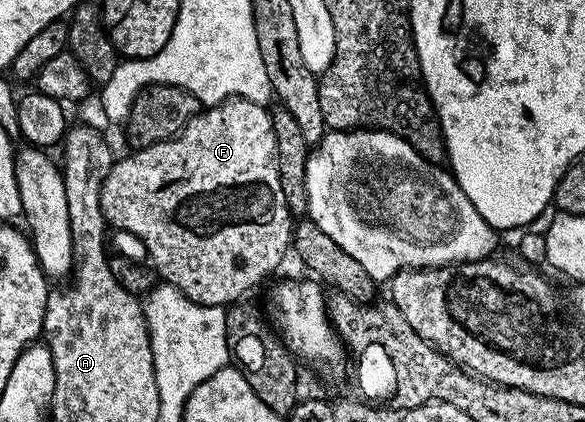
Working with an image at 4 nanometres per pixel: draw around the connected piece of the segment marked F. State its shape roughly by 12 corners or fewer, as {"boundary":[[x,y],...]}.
{"boundary":[[266,106],[119,157],[107,223],[201,305],[292,246]]}

